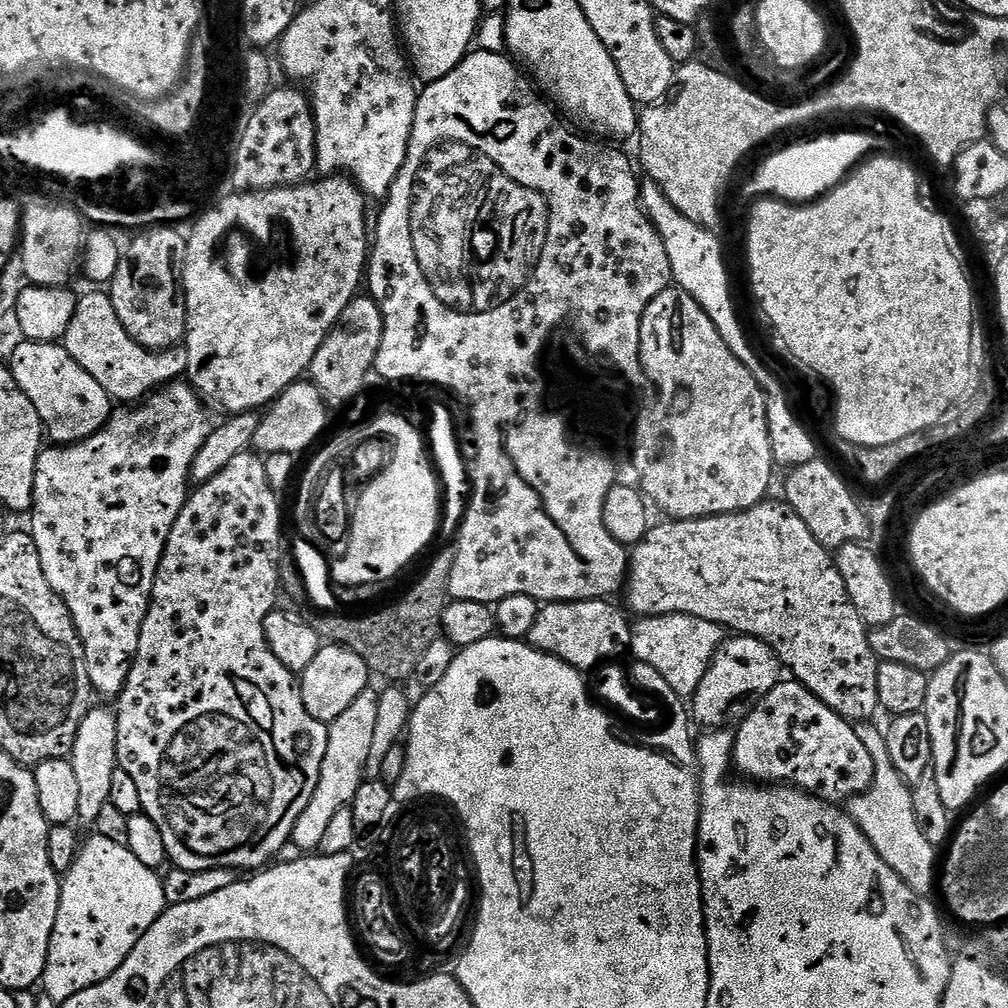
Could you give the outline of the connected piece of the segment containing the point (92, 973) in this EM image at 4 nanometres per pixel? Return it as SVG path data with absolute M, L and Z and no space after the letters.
M95 834L89 836L89 840L87 837L83 841L80 853L76 855L76 861L72 869L69 872L63 873L60 886L58 918L54 922L54 934L50 938L50 950L48 951L46 966L44 967L44 978L42 981L43 995L54 998L54 1002L58 1006L63 1006L67 1000L74 998L74 994L78 994L82 990L86 990L90 986L110 978L110 974L114 974L114 970L118 970L118 966L122 966L122 962L130 954L130 950L134 950L134 946L142 938L142 934L146 934L146 930L150 930L150 926L154 926L154 922L164 912L166 907L164 903L164 881L157 869L142 866L142 862L138 862L138 858L134 858L134 854L129 850L127 843L119 844L110 838Z

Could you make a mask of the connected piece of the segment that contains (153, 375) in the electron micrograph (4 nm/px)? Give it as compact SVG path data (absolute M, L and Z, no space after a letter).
M92 290L85 296L81 295L76 301L74 318L70 321L70 330L66 330L62 341L62 347L68 351L70 358L106 390L106 394L112 397L116 402L140 402L152 395L153 392L164 387L165 384L171 384L179 381L188 371L188 352L183 346L174 348L165 348L163 352L154 352L150 348L143 348L122 326L118 314L114 310L114 302L111 295L104 290Z

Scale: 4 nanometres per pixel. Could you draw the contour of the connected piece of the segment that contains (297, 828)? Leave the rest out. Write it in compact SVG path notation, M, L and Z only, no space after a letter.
M369 690L358 694L350 706L337 720L328 725L328 741L326 742L326 758L322 758L322 774L318 778L318 786L314 790L314 798L310 798L310 806L302 810L302 818L294 822L291 843L297 844L304 854L312 854L319 849L322 837L329 822L334 819L338 810L349 807L358 794L358 786L366 778L370 745L374 739L374 729L378 715L378 698L380 692Z

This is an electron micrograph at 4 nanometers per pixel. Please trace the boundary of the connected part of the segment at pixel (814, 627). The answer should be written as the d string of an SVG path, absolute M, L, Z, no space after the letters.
M765 502L756 504L753 508L748 508L744 512L731 512L721 516L703 516L697 520L673 520L671 518L663 521L665 524L649 527L648 533L640 539L640 543L635 545L630 552L630 563L628 575L626 577L626 593L628 592L627 611L633 617L652 617L666 615L690 615L694 618L705 619L706 622L716 623L721 628L732 634L741 636L753 636L758 638L766 646L770 646L776 652L781 665L788 668L793 677L804 687L809 688L830 710L834 710L841 718L849 722L868 722L873 719L875 712L881 711L880 699L878 698L878 670L880 664L876 659L874 650L868 641L869 629L858 618L858 610L850 602L850 594L846 590L846 582L842 582L842 574L838 574L833 553L829 549L821 546L810 534L806 522L798 518L798 514L793 508L789 508L787 503L771 504Z

